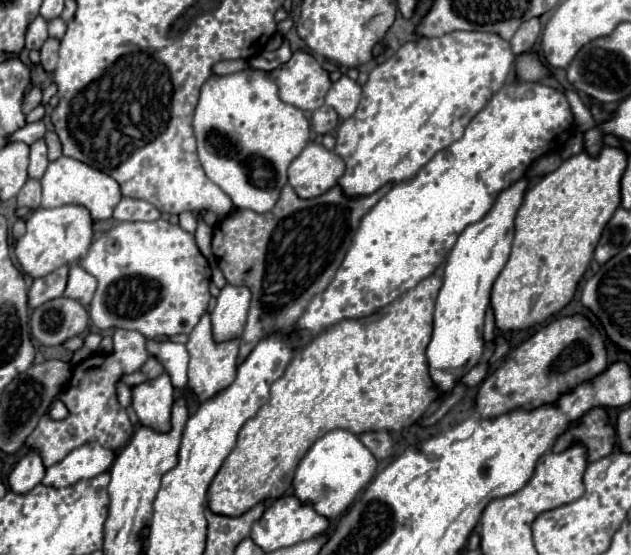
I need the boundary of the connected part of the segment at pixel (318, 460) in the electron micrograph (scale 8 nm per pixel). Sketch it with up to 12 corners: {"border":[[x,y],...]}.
{"border":[[328,431],[308,449],[294,497],[342,517],[378,463],[358,435]]}

